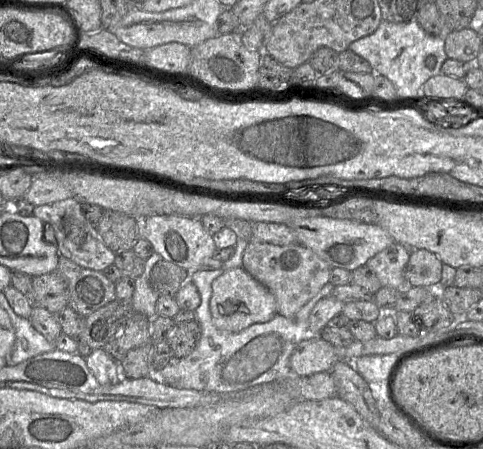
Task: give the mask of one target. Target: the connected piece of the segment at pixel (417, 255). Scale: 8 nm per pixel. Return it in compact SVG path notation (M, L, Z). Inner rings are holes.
M411 249L405 267L405 278L408 286L438 289L442 276L442 261L432 252L425 249Z

